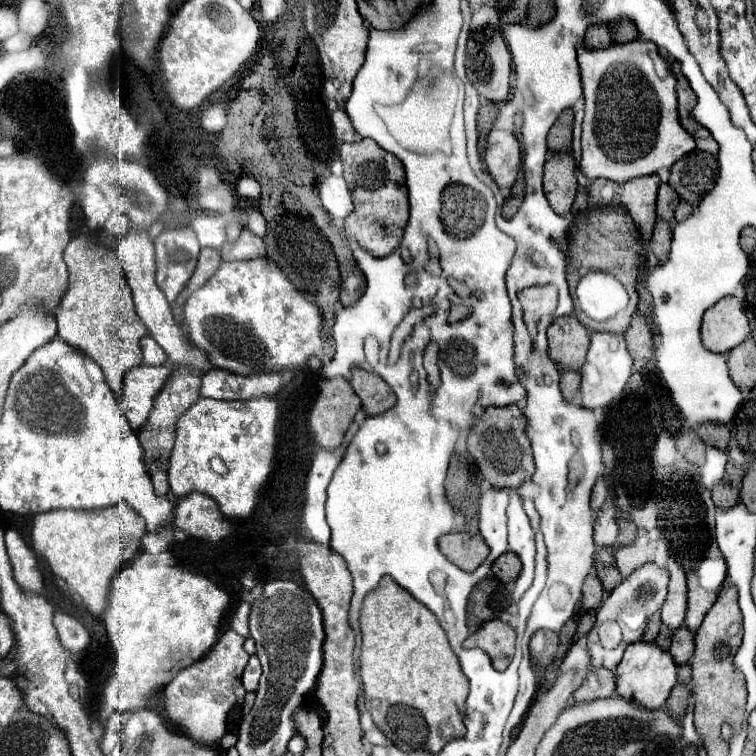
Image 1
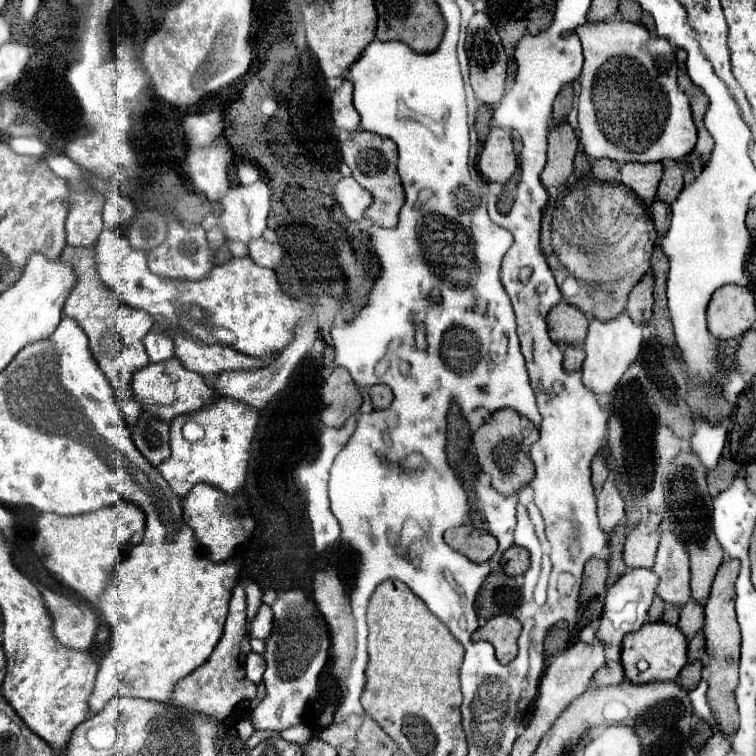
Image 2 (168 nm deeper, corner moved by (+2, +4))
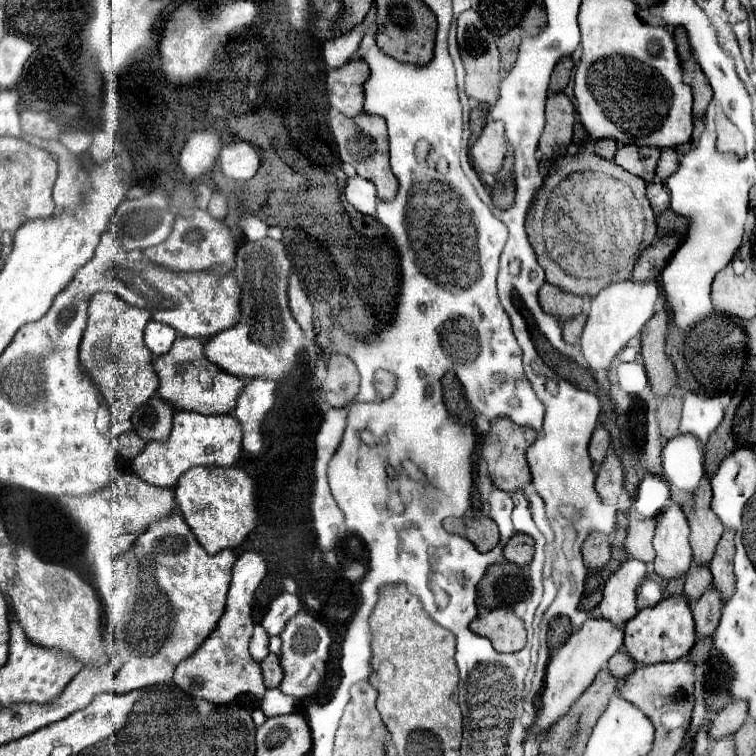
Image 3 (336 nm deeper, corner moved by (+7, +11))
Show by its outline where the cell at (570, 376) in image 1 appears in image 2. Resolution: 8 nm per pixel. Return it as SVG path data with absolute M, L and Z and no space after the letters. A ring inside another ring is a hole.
M564 346L564 368L580 370L584 362L584 348L582 346Z

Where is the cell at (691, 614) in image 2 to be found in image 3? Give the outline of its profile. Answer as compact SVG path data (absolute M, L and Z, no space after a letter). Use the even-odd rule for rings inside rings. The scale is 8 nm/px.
M691 565L685 579L685 597L695 603L711 587L711 571L705 565Z

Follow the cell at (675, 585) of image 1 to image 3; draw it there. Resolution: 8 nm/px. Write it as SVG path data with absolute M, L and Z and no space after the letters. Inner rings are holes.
M679 505L667 507L663 513L657 515L655 527L655 561L653 571L663 579L685 577L687 569L691 567L691 545L687 541L689 525Z

